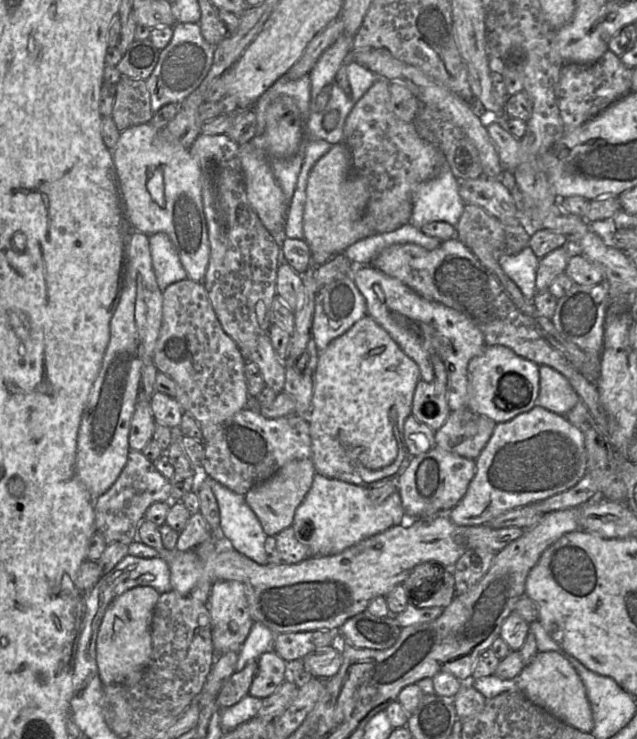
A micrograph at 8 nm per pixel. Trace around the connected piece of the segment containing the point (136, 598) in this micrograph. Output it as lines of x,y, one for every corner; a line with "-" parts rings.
137,586
116,597
108,606
101,622
96,640
96,662
103,686
122,684
133,673
141,671
152,653
151,623
160,593
151,586

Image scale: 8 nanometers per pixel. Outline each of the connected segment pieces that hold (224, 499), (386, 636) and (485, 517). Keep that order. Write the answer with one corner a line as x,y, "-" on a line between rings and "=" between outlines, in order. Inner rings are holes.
199,472
199,482
208,483
216,497
220,511
218,533
226,541
225,544
260,565
267,564
264,546
268,536
265,534
256,514
246,503
245,496
233,492
216,480
203,475
202,472
=
363,611
347,619
339,634
356,648
385,650
396,643
401,629
393,615
376,617
=
539,405
508,422
496,424
475,464
476,471
466,494
447,513
459,526
483,525
506,511
562,493
587,473
582,432
565,416

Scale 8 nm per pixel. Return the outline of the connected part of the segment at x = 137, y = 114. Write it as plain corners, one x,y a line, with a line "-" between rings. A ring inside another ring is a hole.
121,76
116,83
111,114
117,129
121,132
131,126
148,123
153,115
145,80

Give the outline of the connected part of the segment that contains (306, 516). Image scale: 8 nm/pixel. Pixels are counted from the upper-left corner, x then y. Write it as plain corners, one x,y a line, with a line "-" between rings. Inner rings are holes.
315,473
312,486
302,503
296,509
294,520
291,525
296,538
310,549
312,557
339,554
373,535
406,522
406,514
398,491
392,493
380,505
375,505
369,500
368,490
366,486
351,484
338,479
331,479
-
306,525
312,526
309,538
307,539
303,538
301,535

